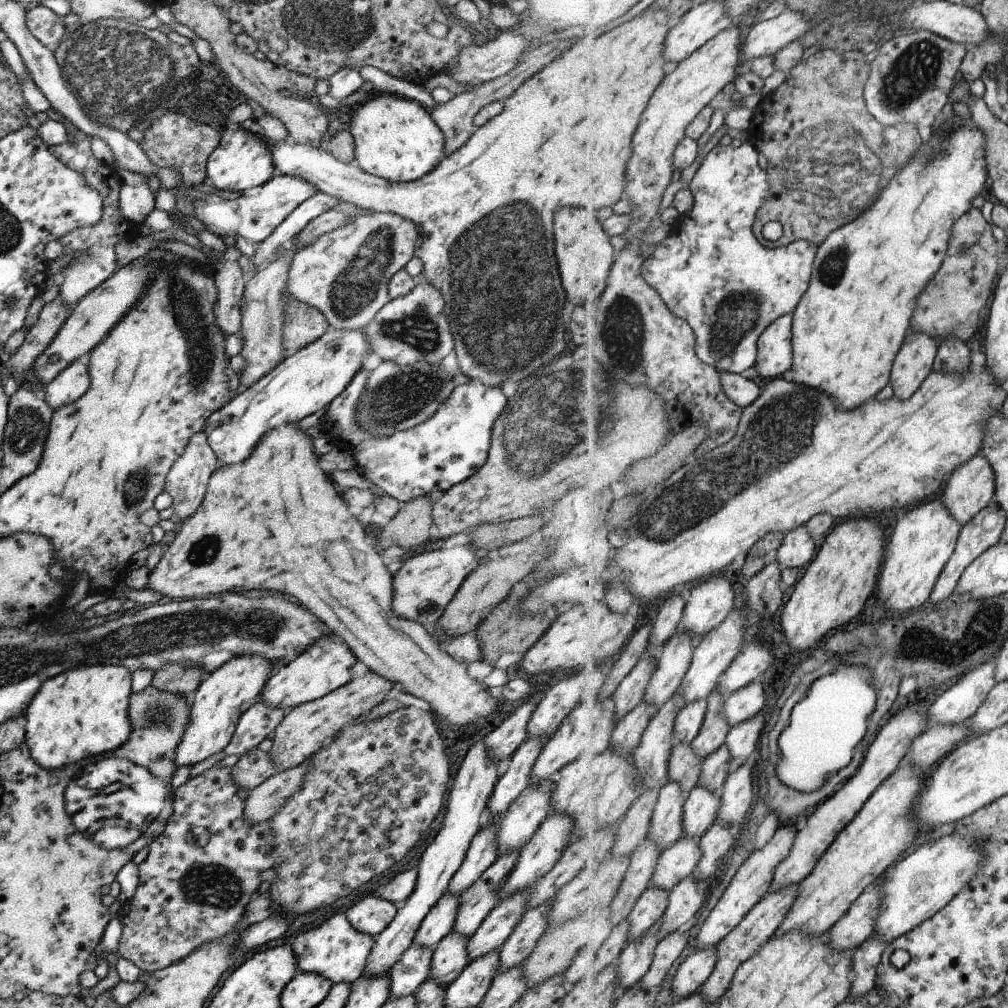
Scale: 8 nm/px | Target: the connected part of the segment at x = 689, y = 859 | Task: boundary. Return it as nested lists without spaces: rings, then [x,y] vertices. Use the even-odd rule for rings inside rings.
[[[683,835],[660,856],[650,887],[672,891],[682,880],[693,875],[703,858],[702,838]]]

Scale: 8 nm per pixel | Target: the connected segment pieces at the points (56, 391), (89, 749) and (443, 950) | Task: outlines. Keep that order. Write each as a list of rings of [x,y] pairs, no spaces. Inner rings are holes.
[[[75,360],[60,371],[47,387],[43,387],[40,395],[51,410],[59,408],[62,404],[69,404],[89,388],[87,374],[88,367]]]
[[[77,665],[44,680],[23,710],[24,740],[32,759],[41,768],[54,769],[87,756],[92,761],[102,758],[108,750],[121,746],[130,733],[128,696],[131,692],[130,670],[121,665]]]
[[[453,930],[449,931],[432,949],[430,974],[446,987],[470,962],[466,953],[468,938]]]

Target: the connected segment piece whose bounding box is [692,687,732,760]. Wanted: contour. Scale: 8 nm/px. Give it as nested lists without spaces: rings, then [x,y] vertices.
[[[717,689],[708,696],[708,711],[703,728],[692,742],[694,751],[703,759],[714,753],[722,744],[726,743],[727,735],[732,726],[724,713],[727,696]]]

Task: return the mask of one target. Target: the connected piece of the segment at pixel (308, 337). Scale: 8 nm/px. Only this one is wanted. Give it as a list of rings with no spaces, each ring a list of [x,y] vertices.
[[[287,294],[282,310],[281,346],[287,350],[299,350],[317,340],[328,326],[323,313],[315,307],[295,301]]]

